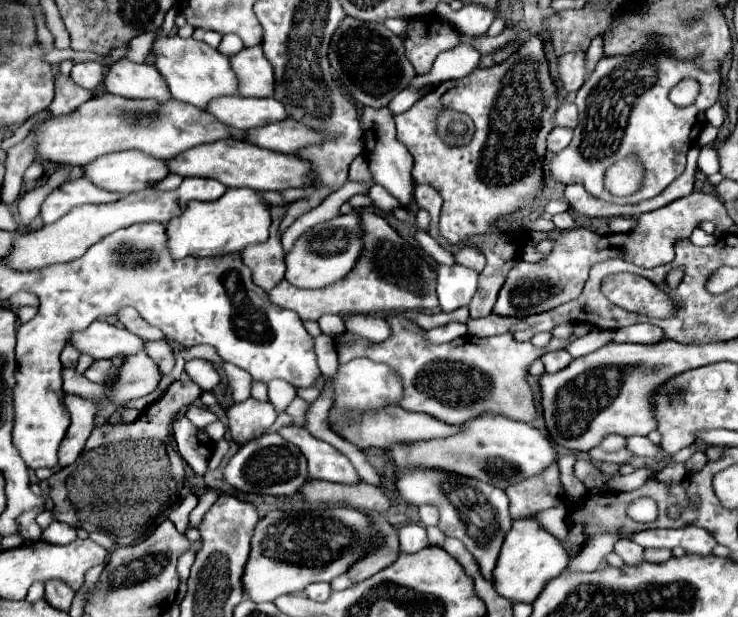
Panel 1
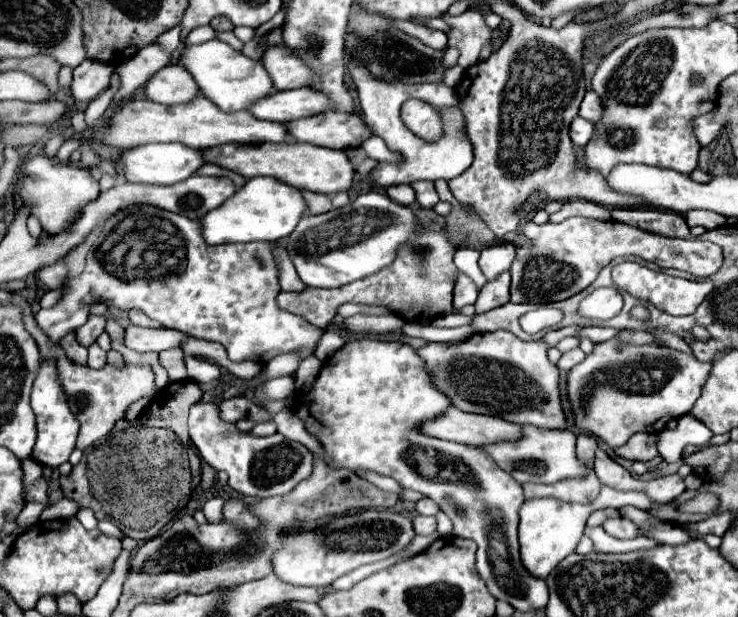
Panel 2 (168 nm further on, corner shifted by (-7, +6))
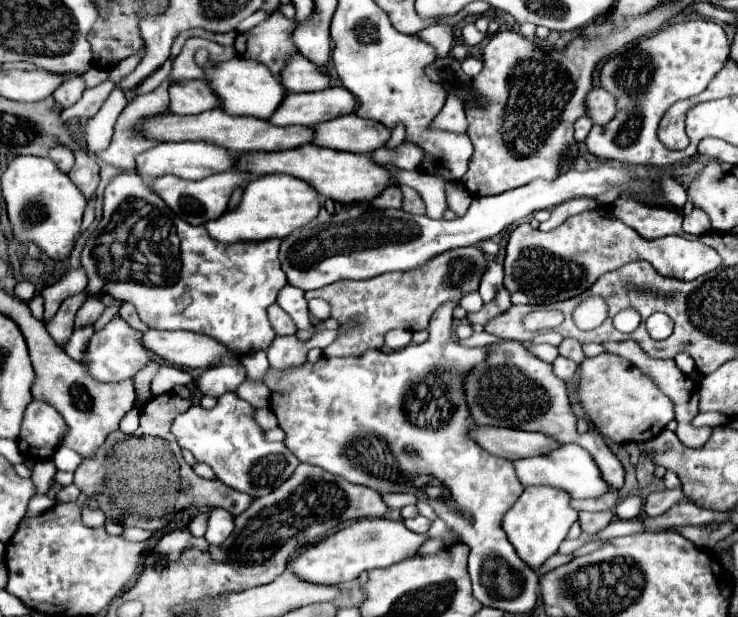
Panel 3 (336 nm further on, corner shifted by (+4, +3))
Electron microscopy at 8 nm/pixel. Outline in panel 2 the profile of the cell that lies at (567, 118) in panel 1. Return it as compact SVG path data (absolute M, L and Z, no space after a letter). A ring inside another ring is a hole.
M587 90L583 102L581 102L581 108L579 108L579 116L583 116L585 120L599 120L601 118L601 110L603 104L599 102L599 96L593 92L593 90Z

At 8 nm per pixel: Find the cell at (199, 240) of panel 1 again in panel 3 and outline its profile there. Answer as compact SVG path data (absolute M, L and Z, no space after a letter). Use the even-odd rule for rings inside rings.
M272 173L250 181L244 189L244 197L240 205L234 211L226 211L220 219L208 221L204 227L212 239L222 243L284 239L292 231L316 219L318 211L320 211L320 195L310 183L296 179L292 175Z

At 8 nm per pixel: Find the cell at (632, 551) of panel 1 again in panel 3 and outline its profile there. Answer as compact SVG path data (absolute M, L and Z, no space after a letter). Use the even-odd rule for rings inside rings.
M580 511L578 513L578 523L580 523L582 531L590 533L590 535L596 535L598 531L602 531L610 521L612 521L612 511L602 511L602 513Z

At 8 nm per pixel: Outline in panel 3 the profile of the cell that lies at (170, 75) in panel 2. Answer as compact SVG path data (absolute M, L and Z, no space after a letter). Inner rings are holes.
M178 81L170 87L170 111L176 115L196 115L216 107L222 107L222 101L206 81Z

